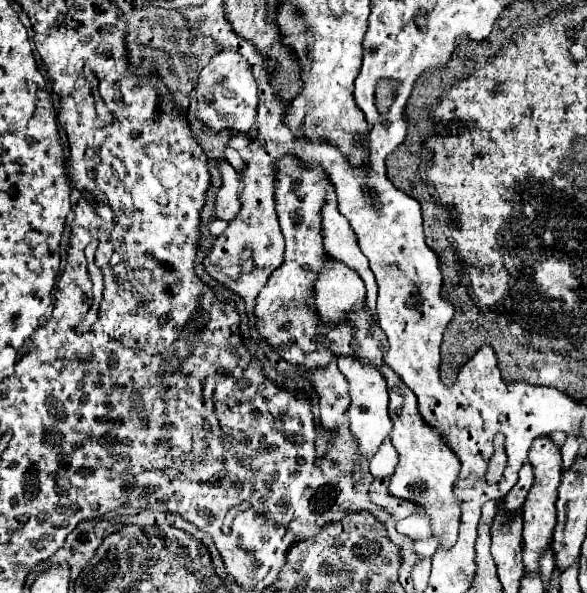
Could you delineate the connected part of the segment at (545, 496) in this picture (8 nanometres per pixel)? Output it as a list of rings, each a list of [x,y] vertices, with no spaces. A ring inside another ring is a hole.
[[[538,436],[530,446],[530,464],[534,468],[534,484],[532,492],[528,492],[528,500],[524,502],[524,568],[526,572],[534,574],[538,568],[538,558],[544,552],[544,548],[552,542],[552,532],[556,524],[556,496],[560,486],[560,474],[562,474],[562,454],[548,436]]]

